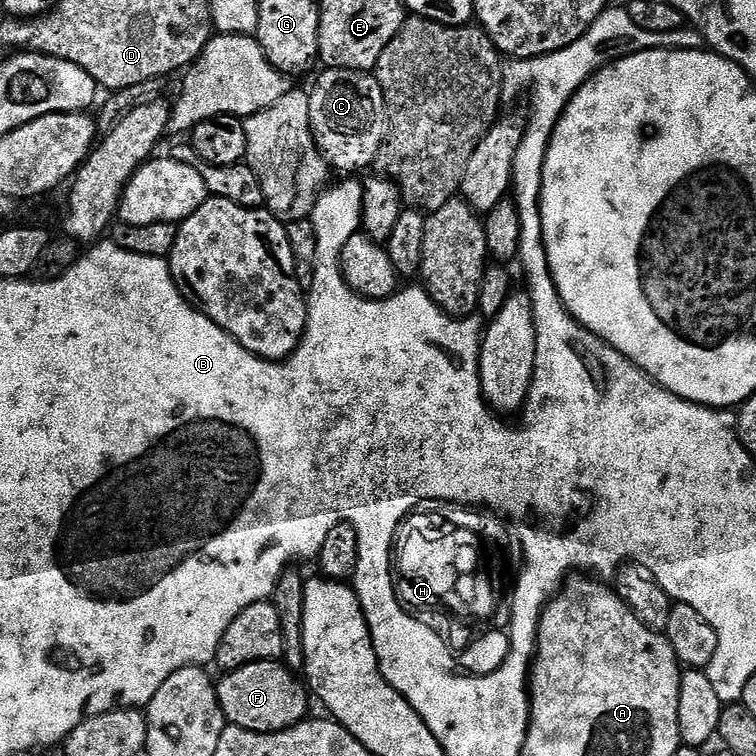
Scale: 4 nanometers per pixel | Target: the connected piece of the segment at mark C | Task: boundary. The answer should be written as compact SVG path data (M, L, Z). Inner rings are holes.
M352 68L323 69L324 73L316 80L316 85L310 88L310 126L312 138L320 150L320 155L328 161L333 169L341 168L344 174L356 174L359 168L368 168L377 163L380 148L384 145L390 127L390 117L384 106L382 88L375 75L367 71L356 72Z

